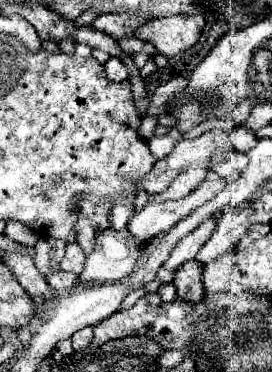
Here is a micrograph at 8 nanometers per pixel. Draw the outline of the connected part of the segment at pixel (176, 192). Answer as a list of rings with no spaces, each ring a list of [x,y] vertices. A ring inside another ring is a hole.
[[[198,166],[198,168],[188,168],[188,170],[184,170],[184,172],[180,172],[176,178],[174,178],[174,182],[168,186],[168,190],[166,192],[162,192],[162,194],[158,194],[158,196],[152,196],[154,200],[158,198],[158,200],[178,200],[178,198],[182,198],[182,196],[188,196],[194,188],[196,188],[196,184],[200,184],[204,178],[206,178],[206,168],[202,168],[202,166]]]

